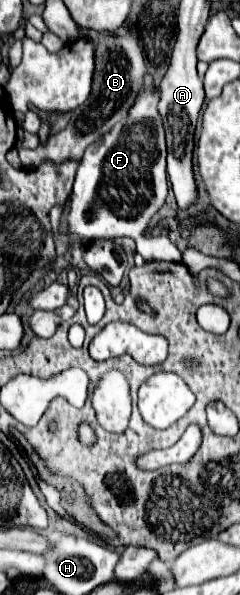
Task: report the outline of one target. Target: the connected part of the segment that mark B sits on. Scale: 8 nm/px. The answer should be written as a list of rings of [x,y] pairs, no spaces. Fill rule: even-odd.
[[[83,30],[83,36],[97,44],[97,66],[95,66],[95,80],[93,80],[93,92],[91,100],[87,104],[81,104],[69,120],[69,126],[57,134],[51,134],[45,144],[41,144],[35,150],[21,148],[19,158],[25,168],[37,168],[43,162],[61,164],[67,160],[81,160],[85,148],[99,140],[113,124],[123,120],[131,108],[131,102],[135,102],[135,96],[139,94],[139,84],[145,84],[147,70],[143,62],[143,52],[137,44],[137,40],[127,32],[119,30],[119,36],[111,32],[87,32]]]

